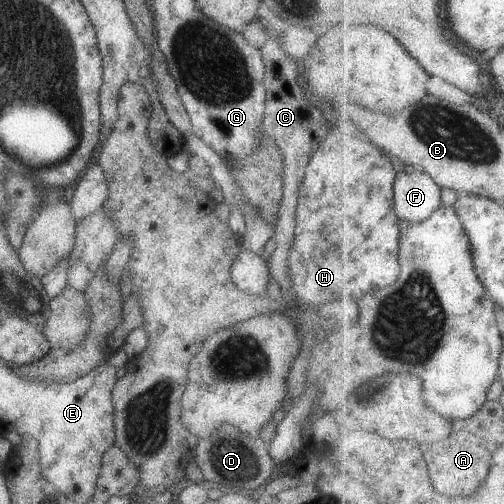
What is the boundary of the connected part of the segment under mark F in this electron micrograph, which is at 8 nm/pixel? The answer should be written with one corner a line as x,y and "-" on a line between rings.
403,169
394,189
395,212
401,222
423,222
443,204
441,186
420,170

